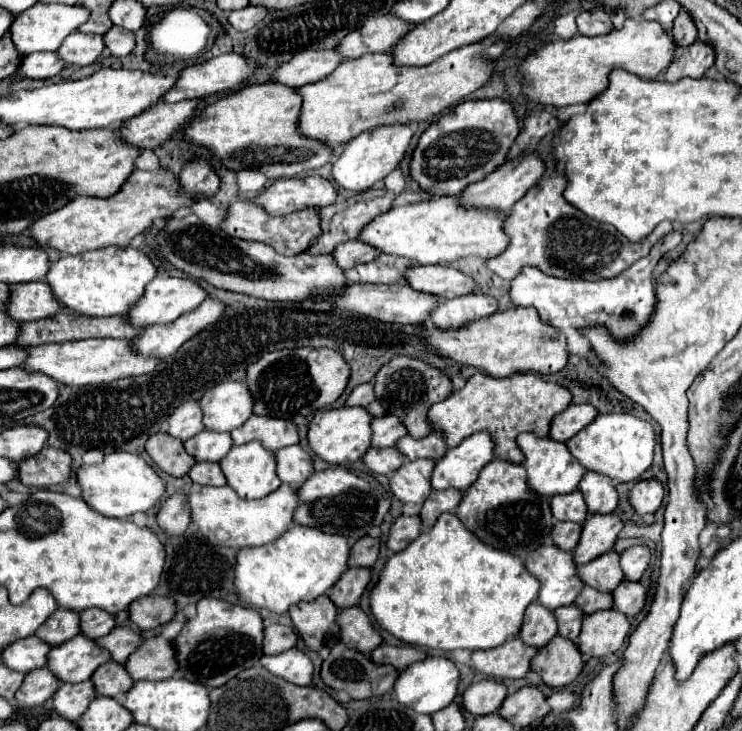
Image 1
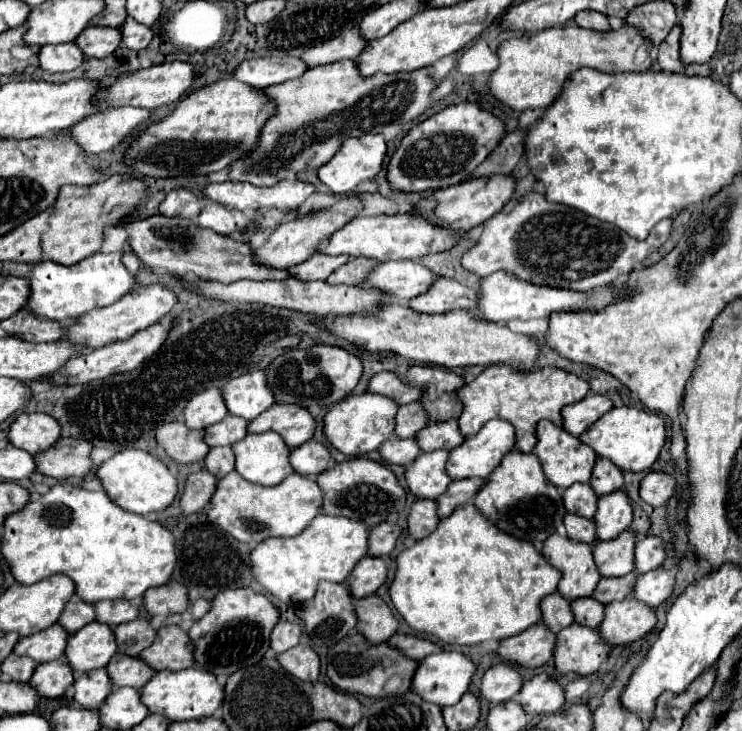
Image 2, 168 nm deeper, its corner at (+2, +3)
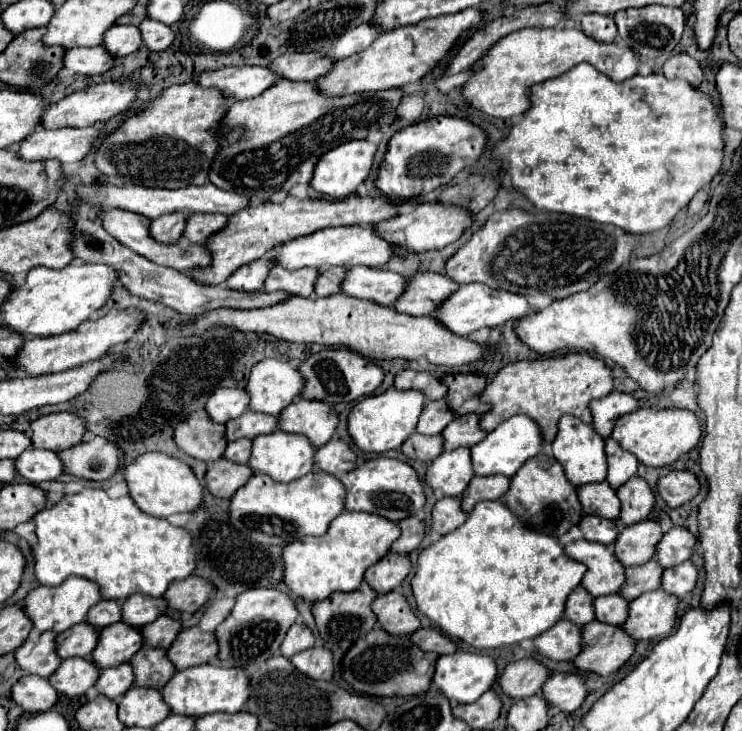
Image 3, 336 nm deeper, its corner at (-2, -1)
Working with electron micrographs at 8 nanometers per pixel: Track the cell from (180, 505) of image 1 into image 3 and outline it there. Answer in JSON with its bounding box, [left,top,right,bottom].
[206,458,254,498]

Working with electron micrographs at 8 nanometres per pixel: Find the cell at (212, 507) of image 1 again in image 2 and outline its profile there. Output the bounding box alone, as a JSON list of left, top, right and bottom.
[208,472,322,544]

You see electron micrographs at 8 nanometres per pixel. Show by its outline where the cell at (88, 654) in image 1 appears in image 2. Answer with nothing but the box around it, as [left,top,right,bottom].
[66,622,116,672]

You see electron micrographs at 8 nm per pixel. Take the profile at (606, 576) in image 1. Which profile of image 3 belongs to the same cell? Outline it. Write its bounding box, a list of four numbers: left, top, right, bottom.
[614,520,662,566]

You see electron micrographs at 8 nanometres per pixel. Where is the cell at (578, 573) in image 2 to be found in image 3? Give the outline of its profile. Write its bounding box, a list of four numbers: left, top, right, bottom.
[564,540,626,596]

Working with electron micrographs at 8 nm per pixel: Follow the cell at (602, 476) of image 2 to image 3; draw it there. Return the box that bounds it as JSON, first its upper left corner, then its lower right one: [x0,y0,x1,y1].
[606,438,638,488]

